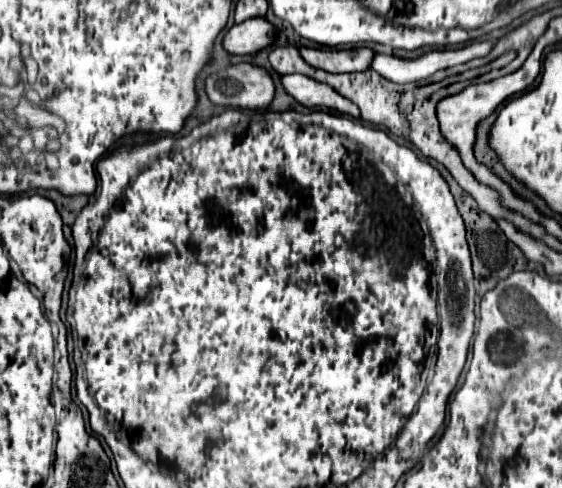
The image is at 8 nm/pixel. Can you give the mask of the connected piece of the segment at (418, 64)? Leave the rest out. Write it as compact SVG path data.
M482 41L482 43L472 43L472 45L466 45L460 49L434 49L416 59L400 59L394 55L376 55L372 61L372 69L376 73L380 73L382 77L386 77L388 81L402 85L402 83L426 79L440 69L466 63L474 57L488 55L490 49L492 49L492 43Z

